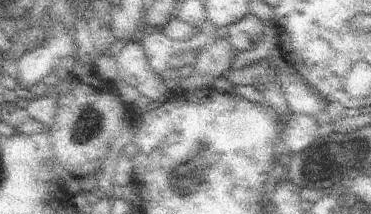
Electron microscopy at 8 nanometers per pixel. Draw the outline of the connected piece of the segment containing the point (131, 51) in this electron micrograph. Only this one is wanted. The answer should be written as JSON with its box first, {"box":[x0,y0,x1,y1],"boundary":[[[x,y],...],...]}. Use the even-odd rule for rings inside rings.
{"box":[115,42,167,102],"boundary":[[[127,42],[117,54],[115,54],[115,64],[117,64],[117,82],[127,82],[129,86],[137,88],[141,96],[151,98],[153,102],[167,102],[167,88],[163,80],[153,72],[153,68],[147,62],[143,46],[137,42]]]}

